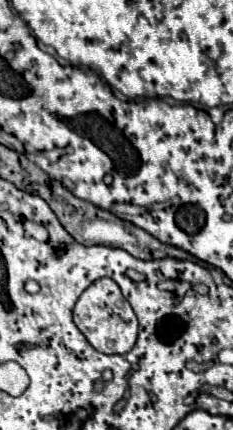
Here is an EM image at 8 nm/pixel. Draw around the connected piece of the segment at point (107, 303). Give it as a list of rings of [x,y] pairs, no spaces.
[[[97,279],[91,283],[73,309],[73,321],[79,327],[79,331],[87,337],[87,341],[101,353],[127,353],[137,341],[137,317],[129,305],[129,301],[123,297],[119,285],[113,279]]]

